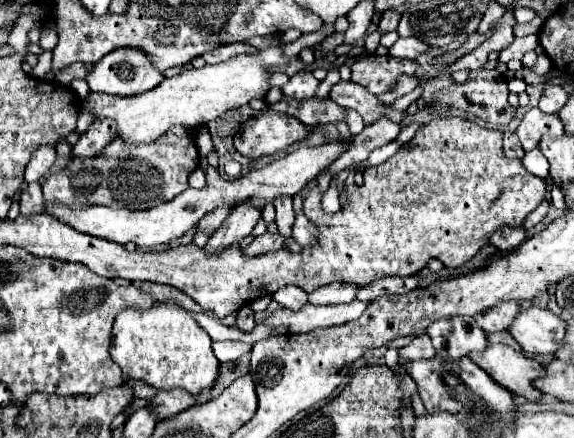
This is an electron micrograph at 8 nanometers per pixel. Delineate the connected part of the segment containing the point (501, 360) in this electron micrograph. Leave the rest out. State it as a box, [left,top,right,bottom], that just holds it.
[468,345,544,401]

